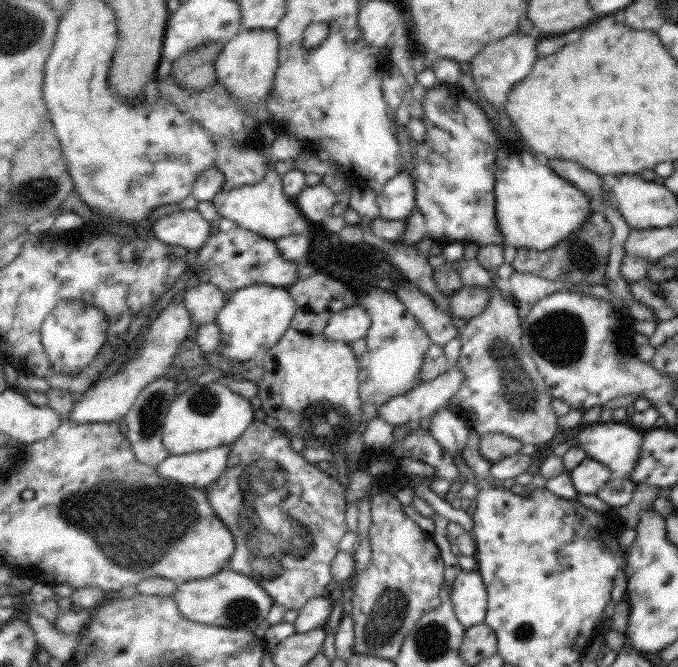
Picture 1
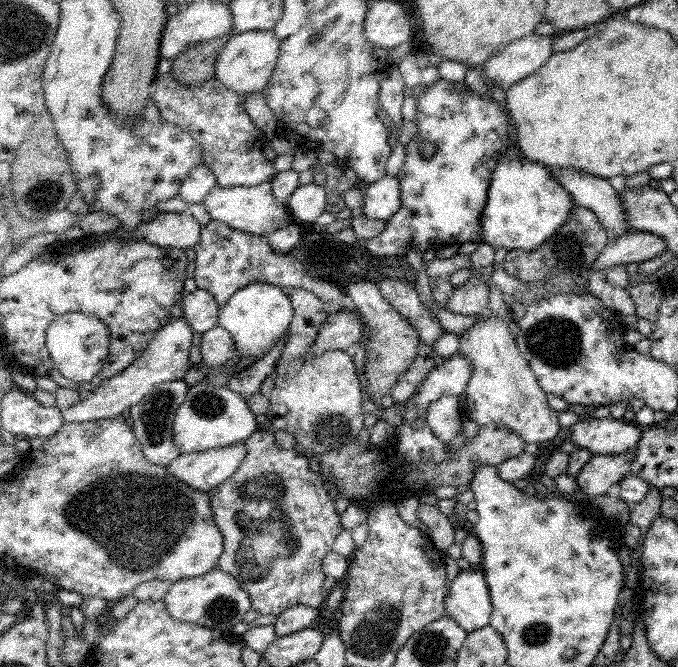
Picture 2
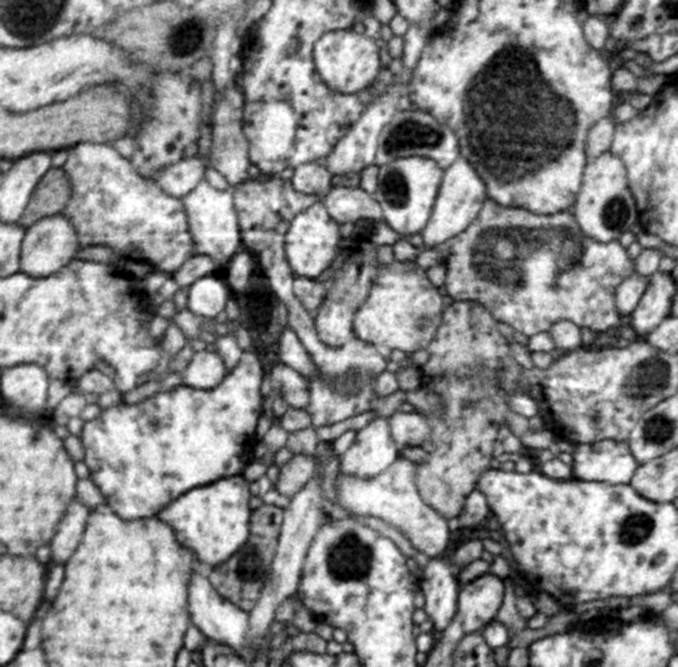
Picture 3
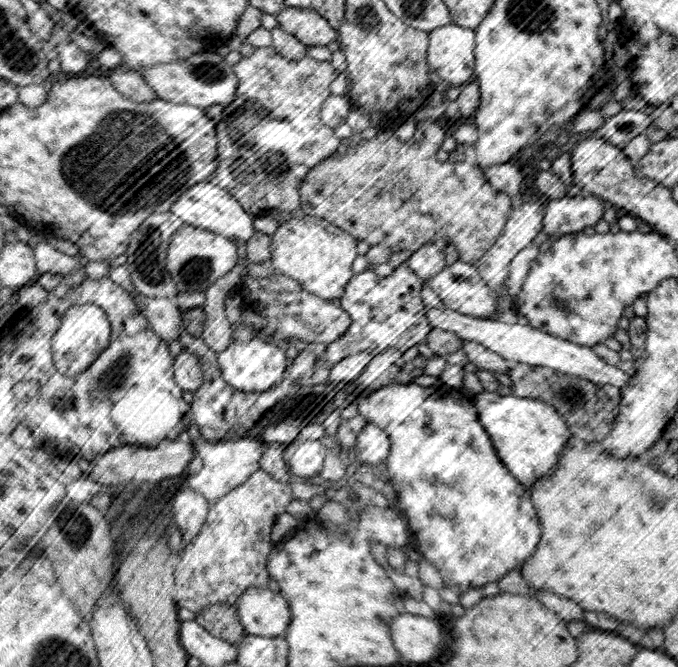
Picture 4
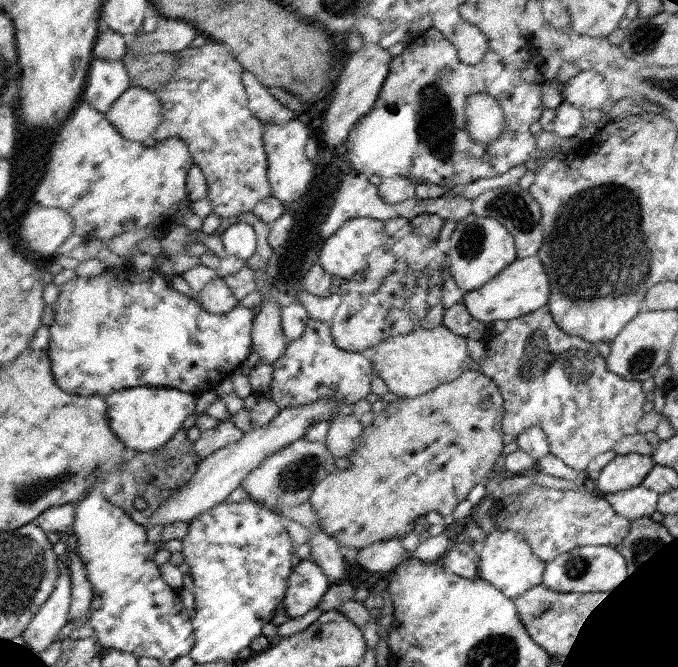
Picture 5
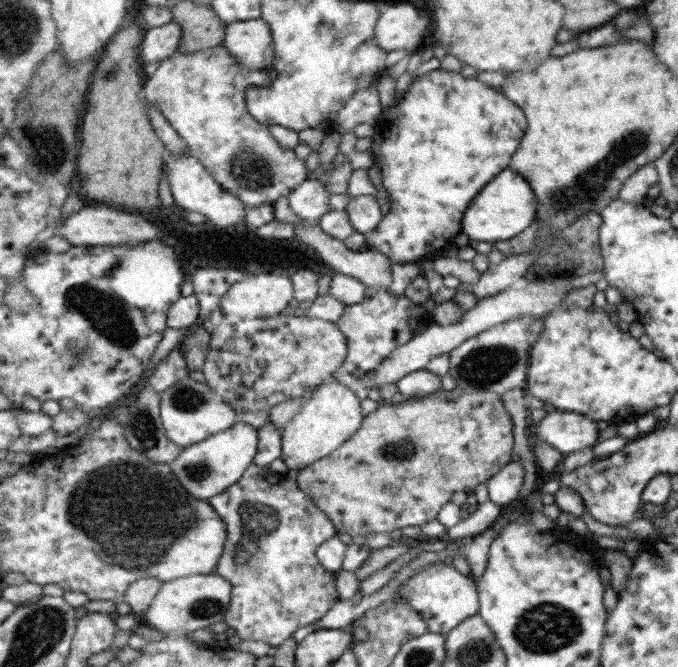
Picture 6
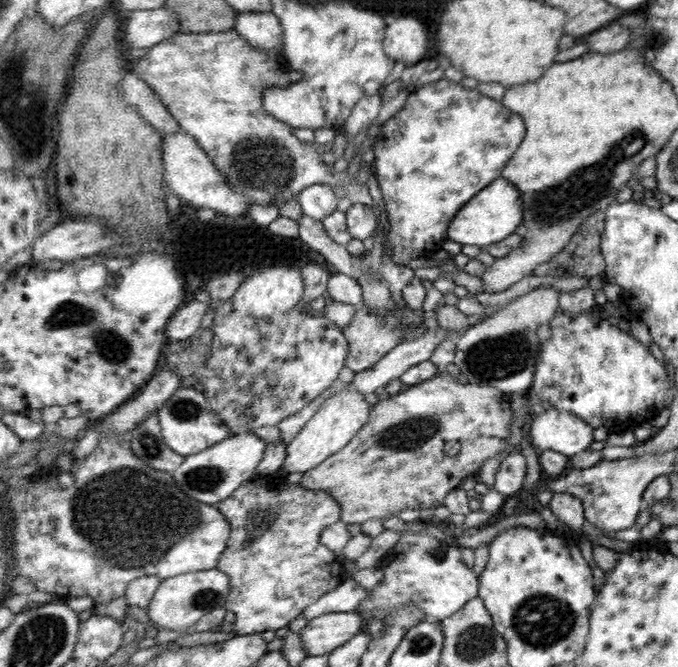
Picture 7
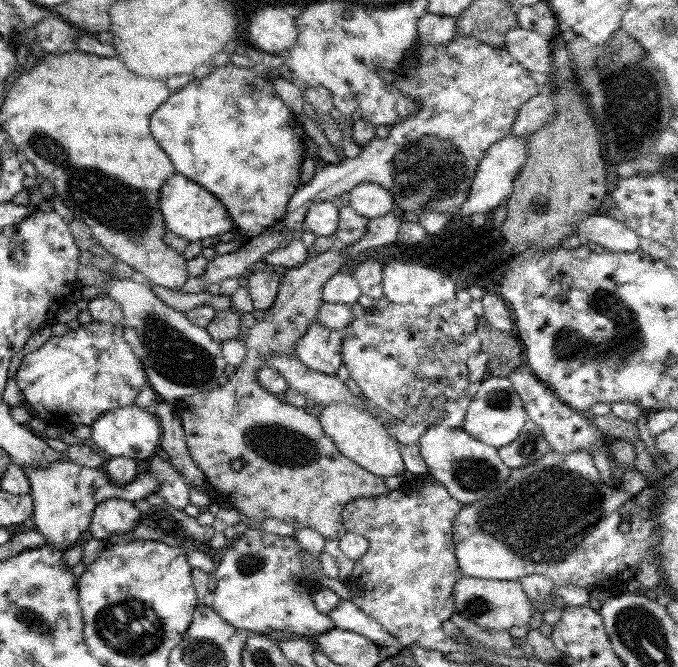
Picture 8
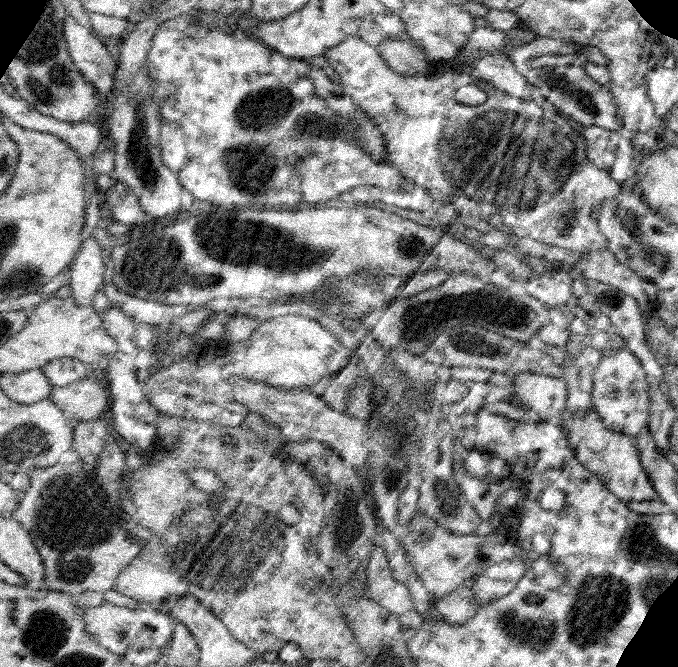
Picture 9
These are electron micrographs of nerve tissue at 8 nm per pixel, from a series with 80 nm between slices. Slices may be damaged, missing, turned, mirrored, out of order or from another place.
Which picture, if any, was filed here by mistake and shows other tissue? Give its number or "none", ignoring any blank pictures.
9

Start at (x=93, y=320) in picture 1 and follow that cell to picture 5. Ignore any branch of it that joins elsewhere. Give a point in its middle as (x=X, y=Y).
(x=485, y=120)

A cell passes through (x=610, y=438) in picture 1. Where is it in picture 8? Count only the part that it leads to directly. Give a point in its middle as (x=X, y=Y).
(x=131, y=432)

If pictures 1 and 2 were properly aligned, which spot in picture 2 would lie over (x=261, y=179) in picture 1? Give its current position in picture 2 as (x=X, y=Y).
(x=257, y=178)

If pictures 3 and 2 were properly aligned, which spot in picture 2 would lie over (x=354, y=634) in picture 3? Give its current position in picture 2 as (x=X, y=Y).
(x=632, y=349)

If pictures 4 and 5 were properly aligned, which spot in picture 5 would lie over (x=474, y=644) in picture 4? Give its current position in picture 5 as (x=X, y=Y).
(x=13, y=273)

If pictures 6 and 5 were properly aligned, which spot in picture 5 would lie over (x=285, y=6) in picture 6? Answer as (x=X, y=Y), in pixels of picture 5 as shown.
(x=83, y=123)

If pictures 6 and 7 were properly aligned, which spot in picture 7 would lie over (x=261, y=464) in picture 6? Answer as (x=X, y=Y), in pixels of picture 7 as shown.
(x=266, y=468)

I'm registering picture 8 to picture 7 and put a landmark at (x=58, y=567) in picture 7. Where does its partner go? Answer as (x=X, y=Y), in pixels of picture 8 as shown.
(x=620, y=560)

